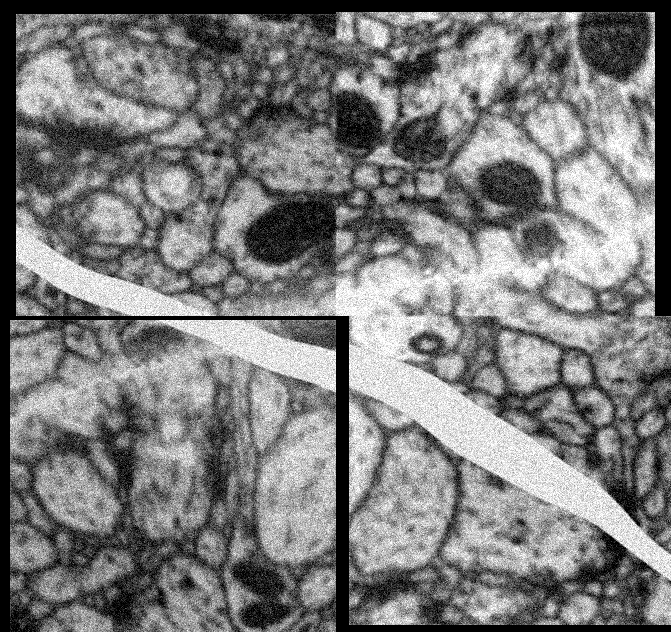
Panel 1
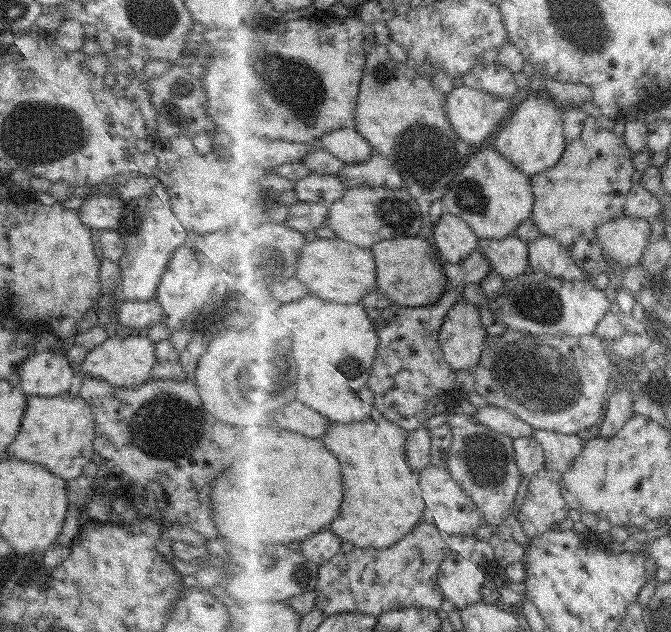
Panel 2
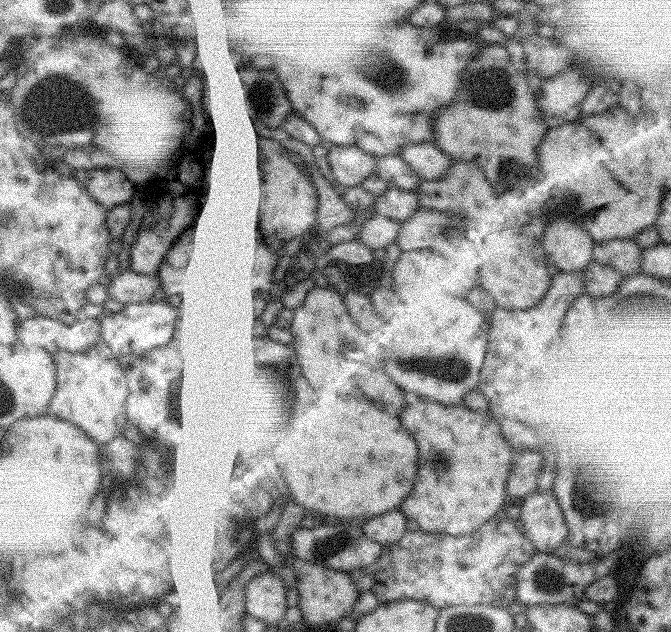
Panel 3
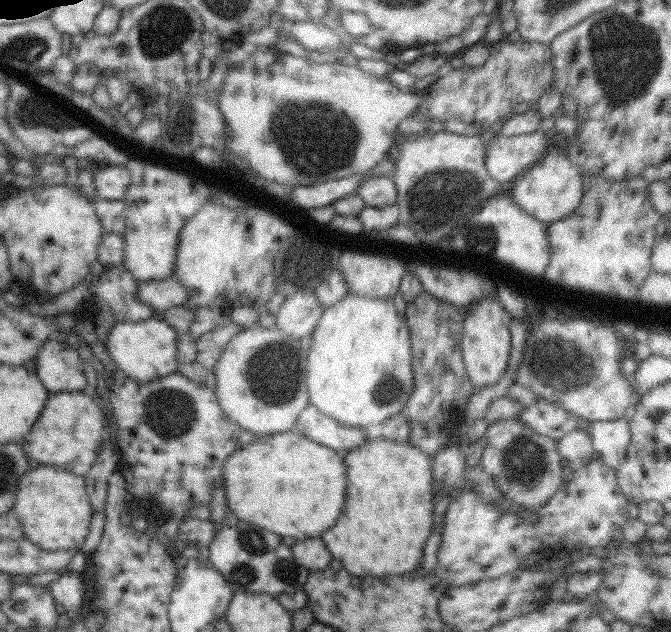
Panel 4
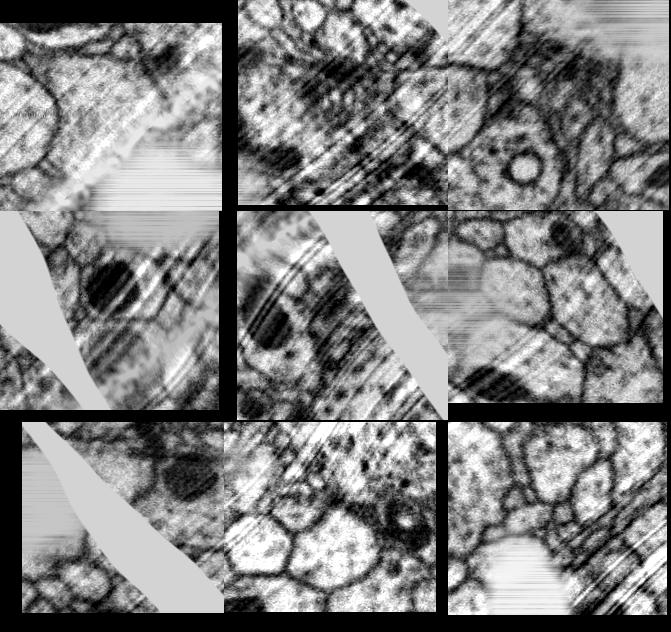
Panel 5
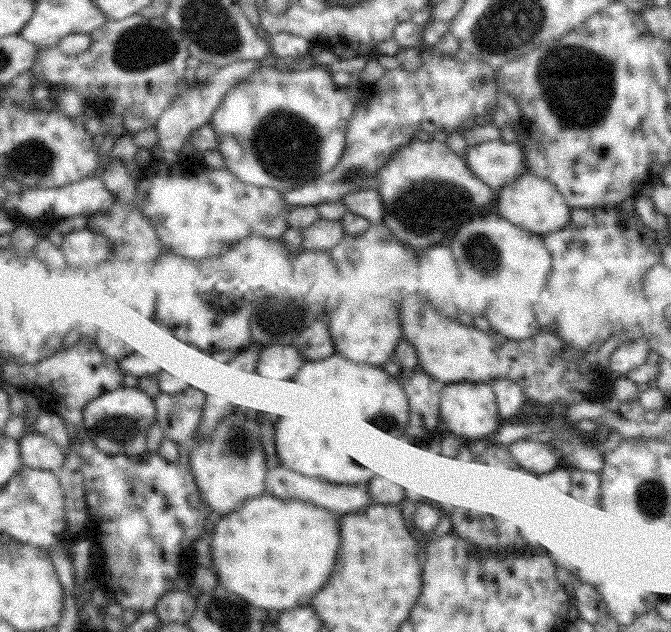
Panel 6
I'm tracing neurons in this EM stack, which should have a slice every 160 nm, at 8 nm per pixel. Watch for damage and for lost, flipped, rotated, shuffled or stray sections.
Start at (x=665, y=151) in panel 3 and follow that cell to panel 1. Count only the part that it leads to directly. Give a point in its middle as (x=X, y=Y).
(x=595, y=191)

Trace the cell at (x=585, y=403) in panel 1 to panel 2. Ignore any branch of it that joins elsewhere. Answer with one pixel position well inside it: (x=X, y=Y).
(x=496, y=418)

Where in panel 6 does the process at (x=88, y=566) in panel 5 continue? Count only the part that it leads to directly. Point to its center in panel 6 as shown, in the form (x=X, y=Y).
(x=367, y=203)

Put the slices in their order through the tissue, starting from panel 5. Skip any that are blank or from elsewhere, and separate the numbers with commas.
5, 3, 2, 4, 6, 1

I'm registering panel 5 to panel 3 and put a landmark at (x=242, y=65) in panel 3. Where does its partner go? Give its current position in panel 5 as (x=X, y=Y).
(x=377, y=105)

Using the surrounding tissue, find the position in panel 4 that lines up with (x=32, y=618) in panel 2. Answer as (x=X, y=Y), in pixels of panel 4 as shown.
(x=53, y=619)

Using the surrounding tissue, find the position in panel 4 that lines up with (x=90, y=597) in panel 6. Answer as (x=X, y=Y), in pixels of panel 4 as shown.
(x=127, y=527)

